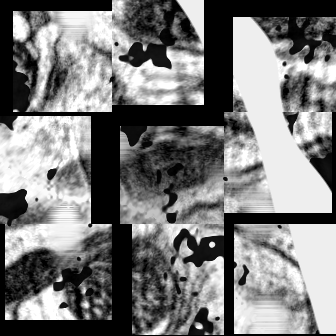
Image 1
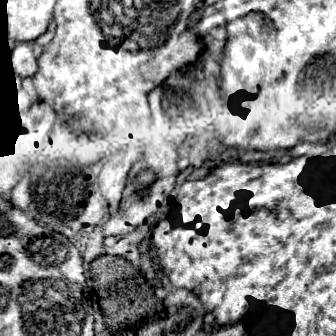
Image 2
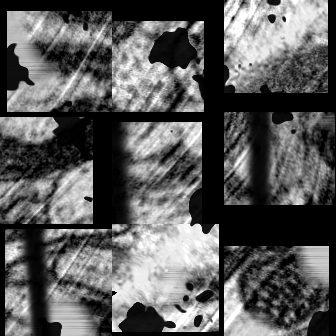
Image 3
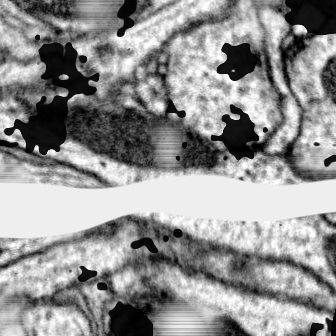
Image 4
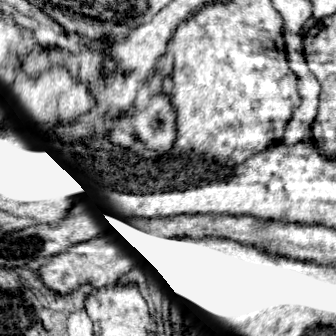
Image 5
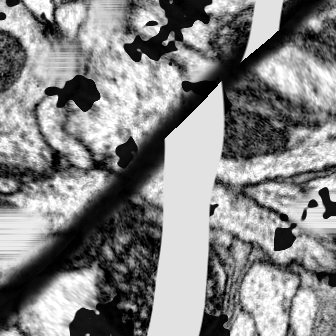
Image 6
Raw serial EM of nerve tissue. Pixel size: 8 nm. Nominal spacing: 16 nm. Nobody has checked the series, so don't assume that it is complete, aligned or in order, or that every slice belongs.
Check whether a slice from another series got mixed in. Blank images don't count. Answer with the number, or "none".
2

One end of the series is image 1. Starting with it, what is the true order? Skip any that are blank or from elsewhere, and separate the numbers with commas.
1, 3, 4, 5, 6

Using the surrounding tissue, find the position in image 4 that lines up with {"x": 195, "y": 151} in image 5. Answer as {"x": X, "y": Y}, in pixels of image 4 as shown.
{"x": 183, "y": 125}

